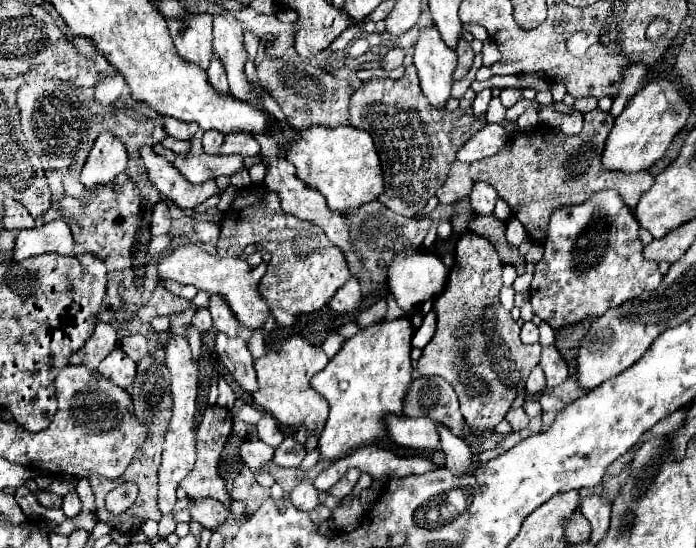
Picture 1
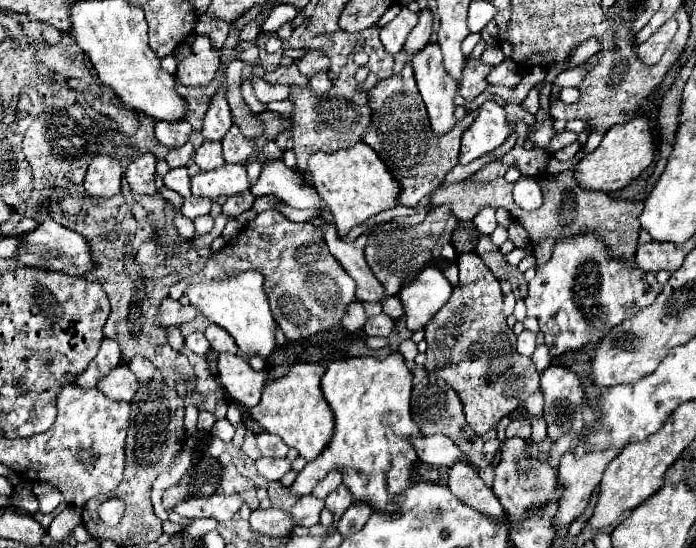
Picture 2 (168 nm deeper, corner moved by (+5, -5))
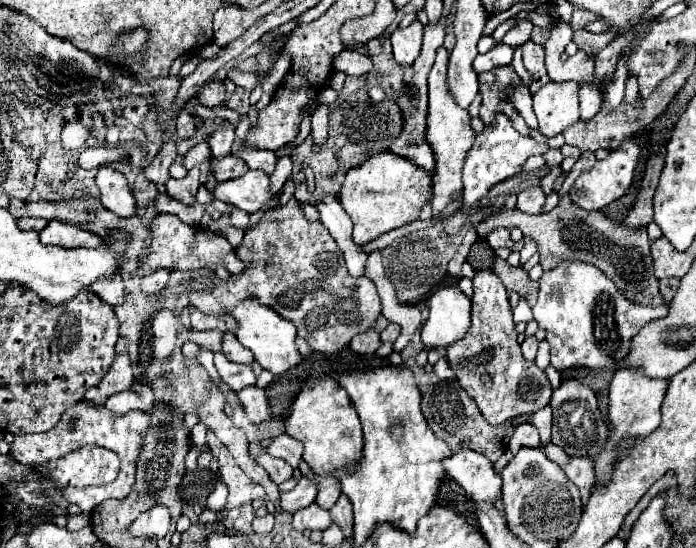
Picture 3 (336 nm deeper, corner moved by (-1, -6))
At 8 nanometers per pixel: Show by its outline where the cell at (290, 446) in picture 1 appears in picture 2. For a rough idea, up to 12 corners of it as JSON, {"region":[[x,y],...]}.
{"region":[[286,457],[258,459],[256,469],[268,481],[278,481],[292,469]]}

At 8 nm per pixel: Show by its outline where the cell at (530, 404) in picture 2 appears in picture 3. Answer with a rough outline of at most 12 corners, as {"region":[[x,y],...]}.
{"region":[[550,406],[532,414],[532,424],[540,432],[542,446],[552,442]]}

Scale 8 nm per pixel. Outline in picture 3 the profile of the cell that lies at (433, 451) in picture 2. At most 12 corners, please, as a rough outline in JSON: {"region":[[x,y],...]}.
{"region":[[460,450],[446,470],[472,502],[496,504],[502,480],[486,456]]}

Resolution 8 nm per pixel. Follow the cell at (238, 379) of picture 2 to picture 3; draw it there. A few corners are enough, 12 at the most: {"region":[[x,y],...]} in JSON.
{"region":[[262,388],[238,392],[252,424],[270,418],[268,398]]}

